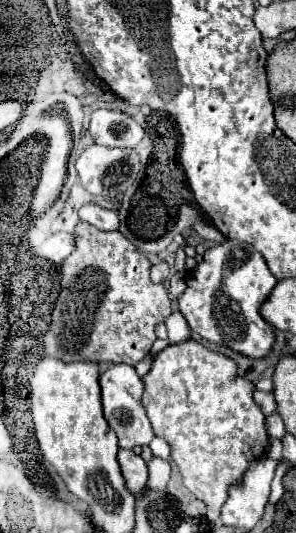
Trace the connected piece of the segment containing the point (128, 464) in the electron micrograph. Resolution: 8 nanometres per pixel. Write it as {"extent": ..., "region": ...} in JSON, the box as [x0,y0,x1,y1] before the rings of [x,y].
{"extent":[117,450,147,496],"region":[[[119,450],[117,462],[121,466],[121,474],[125,478],[125,486],[129,494],[141,496],[145,482],[147,482],[147,466],[141,456],[137,456],[133,450]]]}

